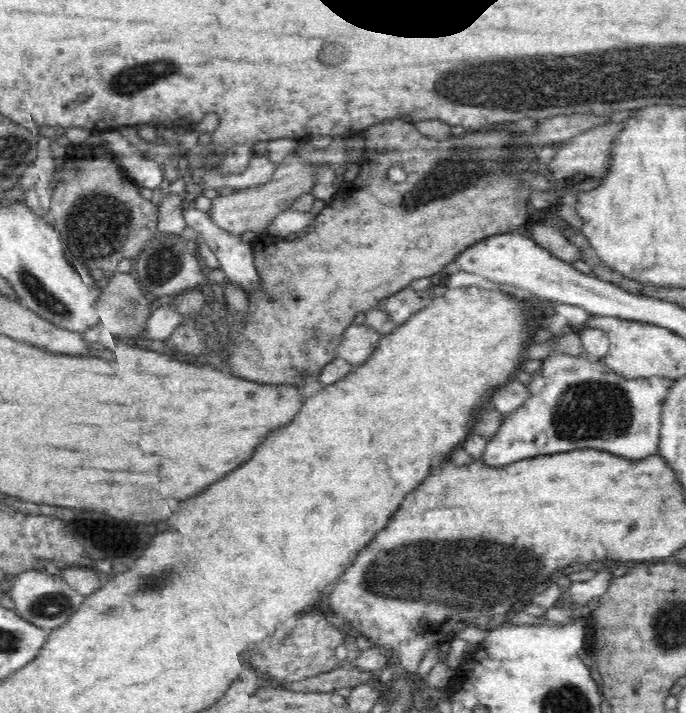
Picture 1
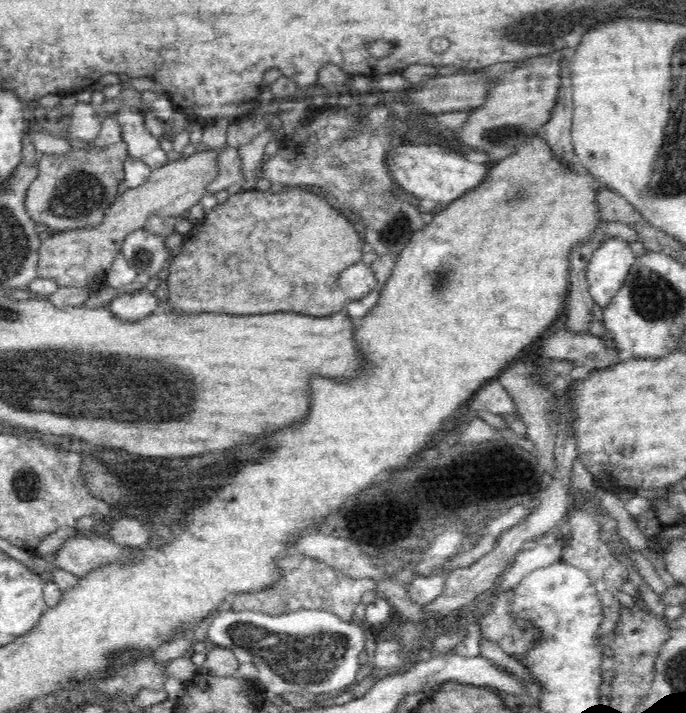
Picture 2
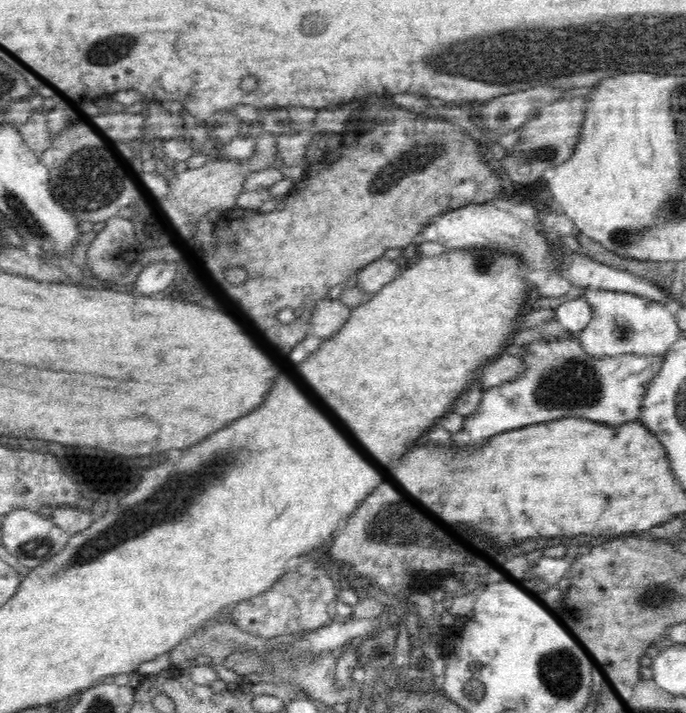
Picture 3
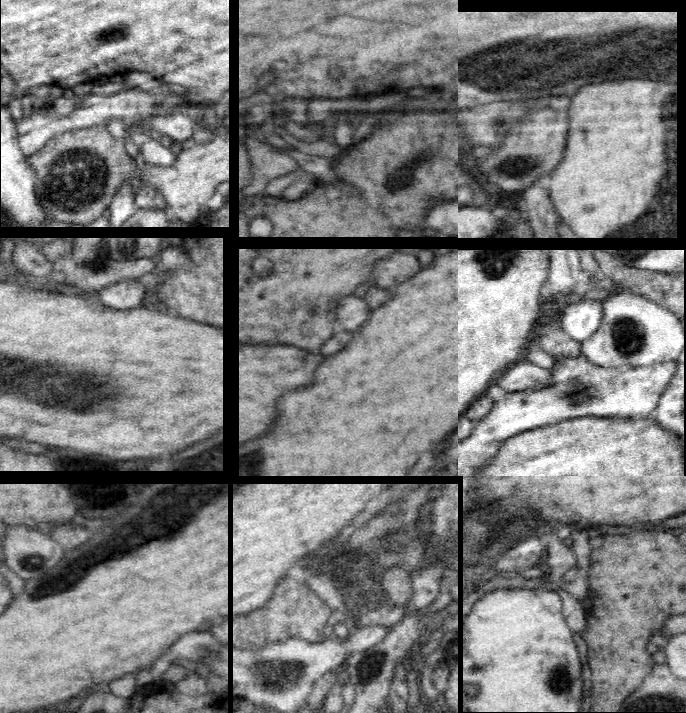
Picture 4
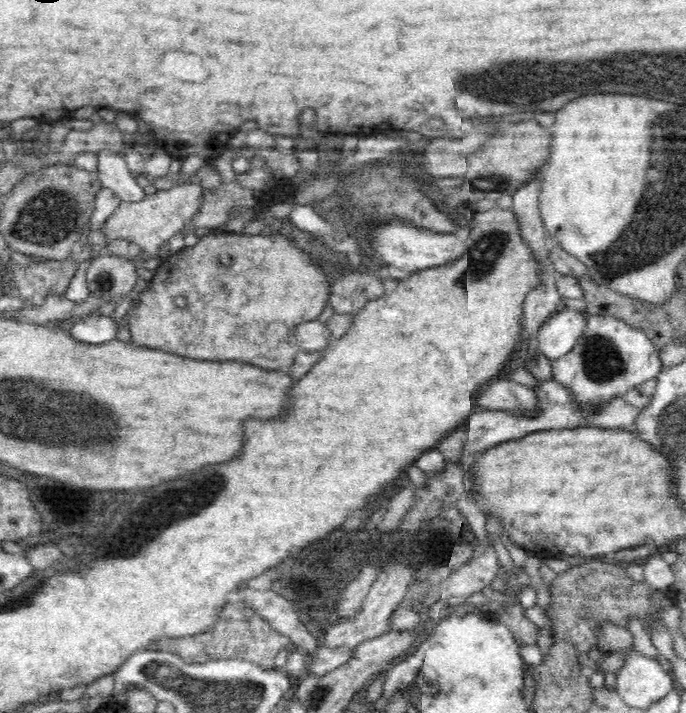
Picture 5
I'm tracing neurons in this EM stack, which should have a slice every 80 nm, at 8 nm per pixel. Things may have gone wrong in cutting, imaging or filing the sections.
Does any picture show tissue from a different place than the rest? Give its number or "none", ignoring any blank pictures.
none

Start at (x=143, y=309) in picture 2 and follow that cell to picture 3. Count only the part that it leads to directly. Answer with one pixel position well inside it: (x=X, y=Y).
(x=155, y=279)

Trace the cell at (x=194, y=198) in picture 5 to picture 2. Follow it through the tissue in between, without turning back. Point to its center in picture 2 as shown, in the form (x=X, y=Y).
(x=72, y=258)

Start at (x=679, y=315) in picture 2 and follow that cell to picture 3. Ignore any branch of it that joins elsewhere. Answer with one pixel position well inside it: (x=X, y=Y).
(x=622, y=323)

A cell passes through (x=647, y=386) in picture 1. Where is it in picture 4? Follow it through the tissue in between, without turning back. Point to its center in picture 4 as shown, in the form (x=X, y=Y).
(x=580, y=388)

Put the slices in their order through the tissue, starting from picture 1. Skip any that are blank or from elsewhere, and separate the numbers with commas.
1, 3, 4, 5, 2

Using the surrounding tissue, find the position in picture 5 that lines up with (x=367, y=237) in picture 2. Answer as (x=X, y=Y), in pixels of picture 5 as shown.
(x=328, y=293)

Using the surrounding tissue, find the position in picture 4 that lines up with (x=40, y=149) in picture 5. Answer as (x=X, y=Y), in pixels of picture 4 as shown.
(x=61, y=114)

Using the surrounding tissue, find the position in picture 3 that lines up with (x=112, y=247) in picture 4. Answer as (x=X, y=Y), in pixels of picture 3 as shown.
(x=134, y=238)

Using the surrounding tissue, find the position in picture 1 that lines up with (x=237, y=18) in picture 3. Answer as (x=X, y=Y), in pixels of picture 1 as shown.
(x=257, y=49)

